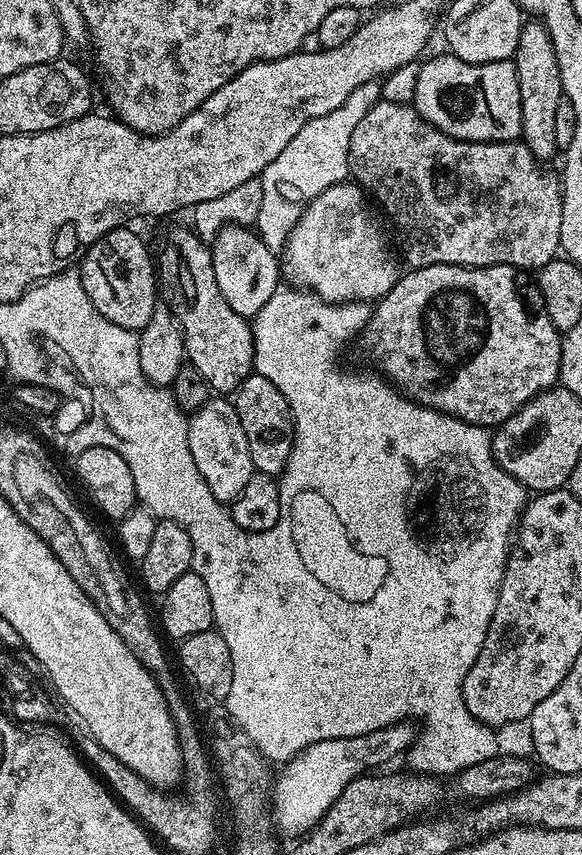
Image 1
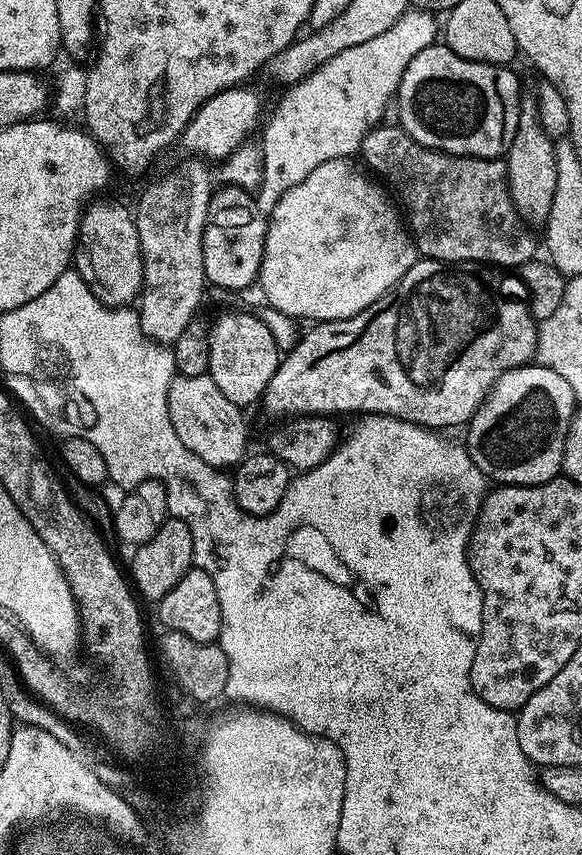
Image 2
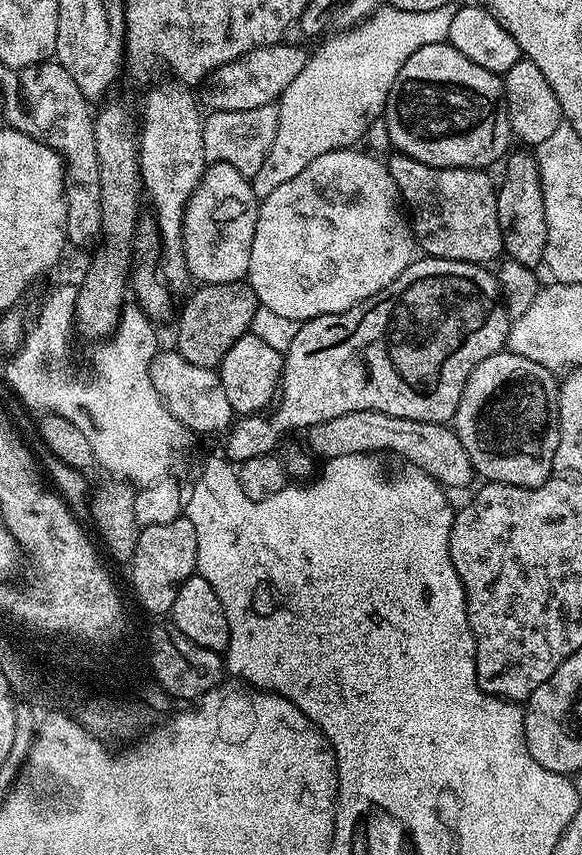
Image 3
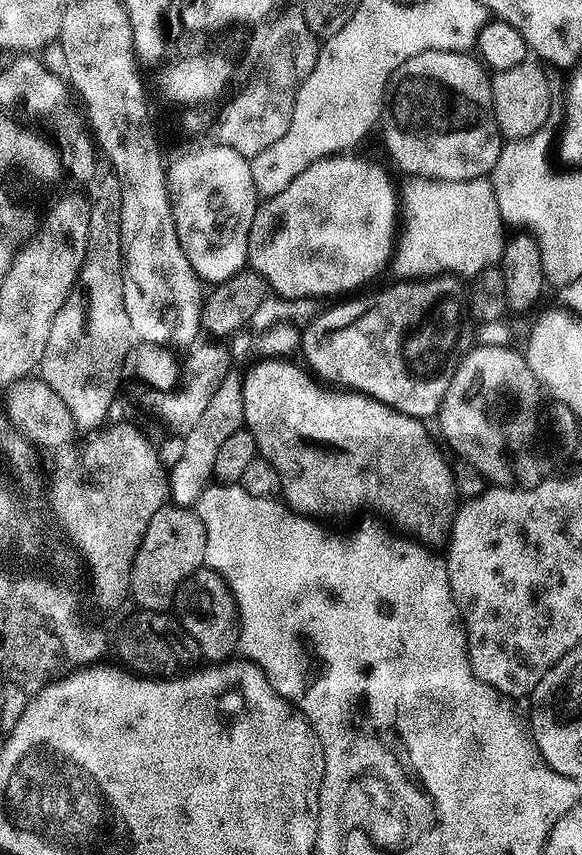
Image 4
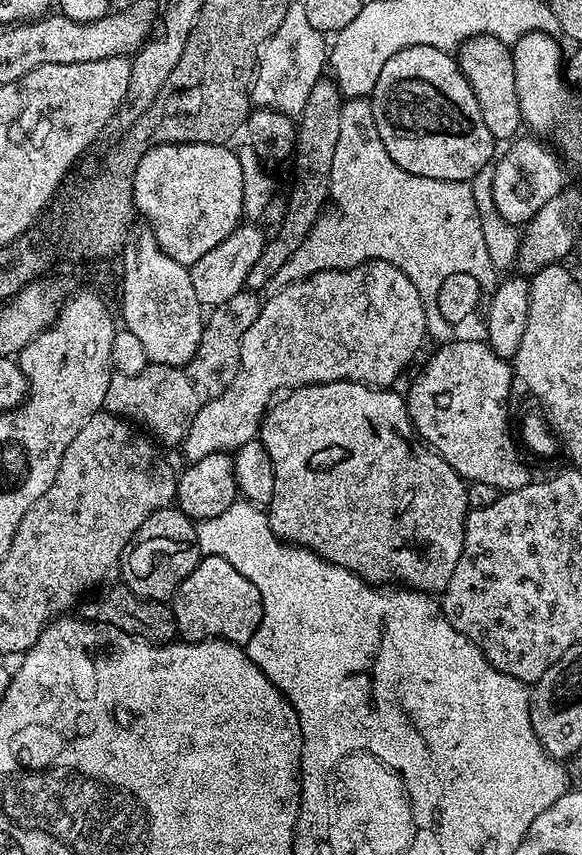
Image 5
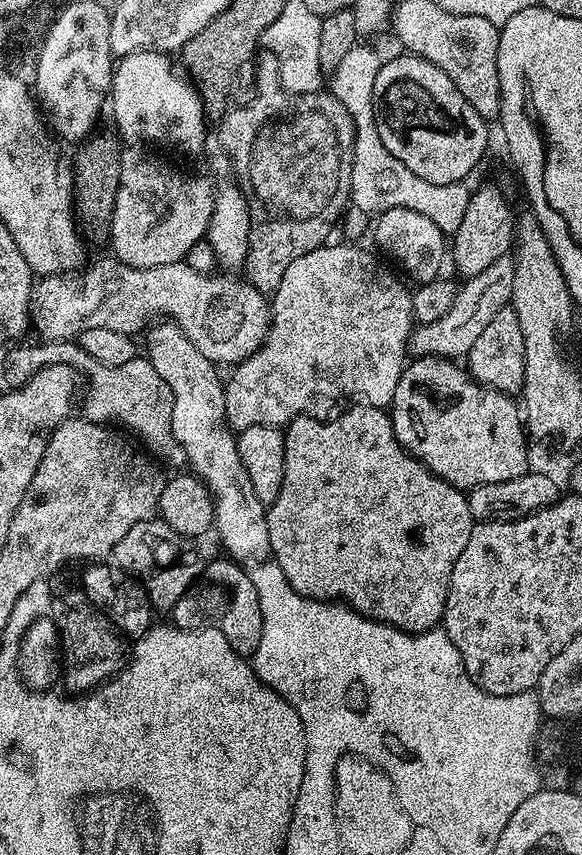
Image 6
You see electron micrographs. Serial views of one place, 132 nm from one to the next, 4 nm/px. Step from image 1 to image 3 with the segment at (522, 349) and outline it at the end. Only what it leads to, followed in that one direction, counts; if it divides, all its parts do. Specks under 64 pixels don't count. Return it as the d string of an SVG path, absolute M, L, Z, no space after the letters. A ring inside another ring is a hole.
M416 258L388 288L350 310L303 321L288 344L288 352L286 348L283 353L284 372L274 407L263 414L233 419L223 437L223 455L236 466L250 462L250 458L273 455L287 432L307 430L351 411L381 411L398 418L447 425L456 415L466 378L470 378L474 366L490 354L505 351L508 343L508 309L502 303L497 277L488 271L485 265L461 260Z

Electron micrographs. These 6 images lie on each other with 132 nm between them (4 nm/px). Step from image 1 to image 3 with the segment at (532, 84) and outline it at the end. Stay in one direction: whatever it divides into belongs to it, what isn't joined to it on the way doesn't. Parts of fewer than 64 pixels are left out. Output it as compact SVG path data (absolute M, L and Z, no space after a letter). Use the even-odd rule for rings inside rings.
M513 151L503 165L505 184L501 183L496 193L498 222L507 259L522 262L522 266L527 268L539 269L544 264L547 250L547 216L540 184L539 162L531 151L520 151L524 152Z

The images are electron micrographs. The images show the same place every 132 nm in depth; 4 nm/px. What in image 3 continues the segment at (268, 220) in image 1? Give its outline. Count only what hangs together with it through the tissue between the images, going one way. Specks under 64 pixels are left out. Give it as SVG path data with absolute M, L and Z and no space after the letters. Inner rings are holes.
M451 3L438 6L438 10L398 10L380 6L368 20L362 21L356 27L337 31L337 36L329 35L323 41L324 45L312 52L302 72L294 78L294 82L286 87L278 99L278 128L262 162L261 169L252 177L252 189L257 198L274 194L282 182L290 182L297 174L302 174L314 158L322 158L322 154L330 154L339 148L351 148L359 145L364 131L372 123L381 119L384 104L388 101L390 86L394 86L394 78L398 78L398 70L422 46L427 44L442 44L450 34L450 22L454 22L456 8Z

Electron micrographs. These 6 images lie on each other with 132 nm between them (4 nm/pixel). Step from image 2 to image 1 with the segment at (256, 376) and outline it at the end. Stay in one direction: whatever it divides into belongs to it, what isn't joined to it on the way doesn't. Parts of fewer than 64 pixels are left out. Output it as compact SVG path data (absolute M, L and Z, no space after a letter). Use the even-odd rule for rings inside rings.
M176 228L168 236L169 242L180 251L181 268L176 280L174 315L184 335L184 354L187 363L196 367L213 393L232 394L254 372L252 326L245 317L230 310L230 302L222 298L218 278L214 278L211 247L195 231L185 228Z

